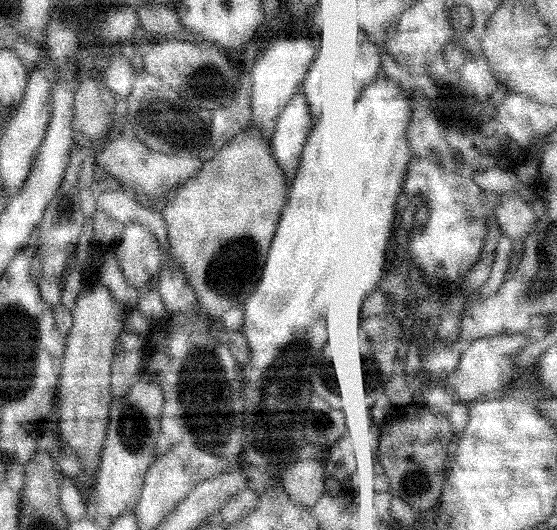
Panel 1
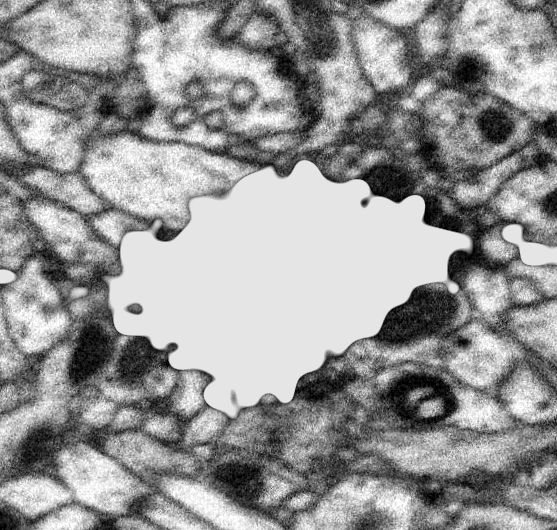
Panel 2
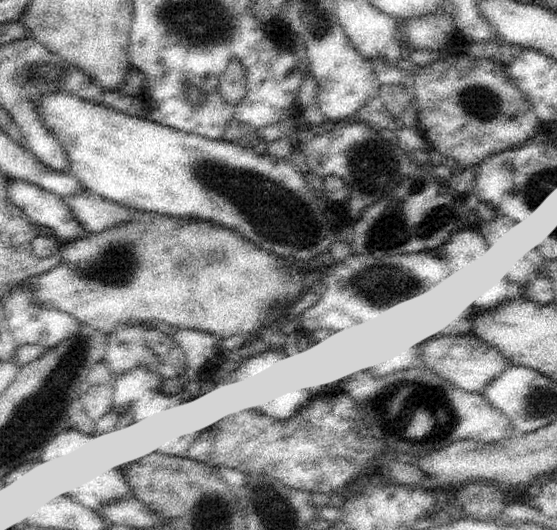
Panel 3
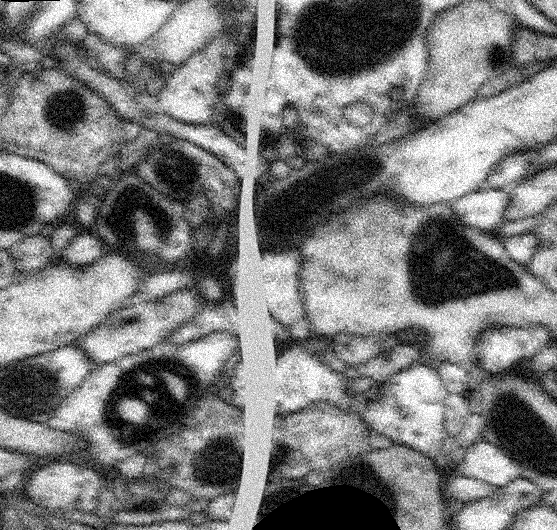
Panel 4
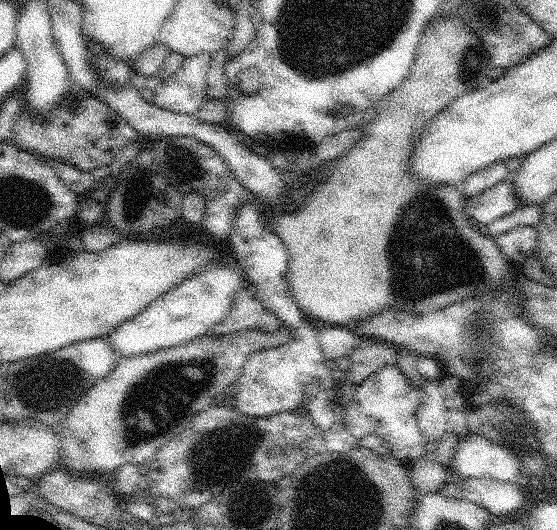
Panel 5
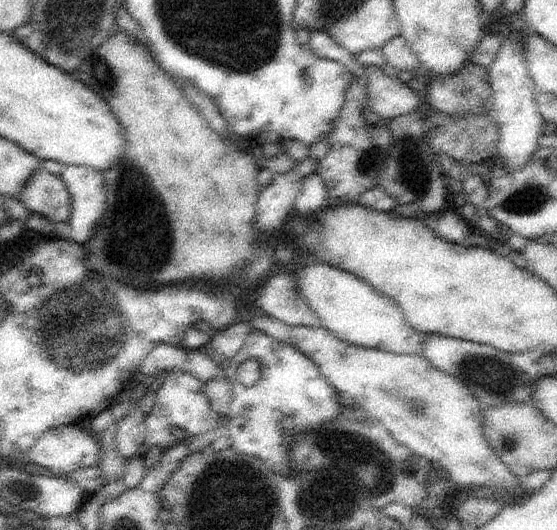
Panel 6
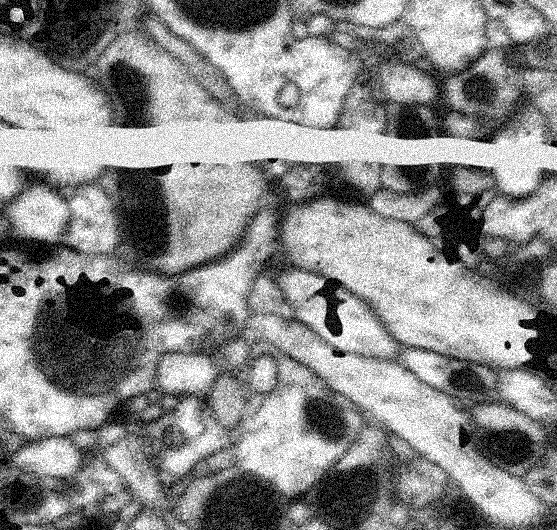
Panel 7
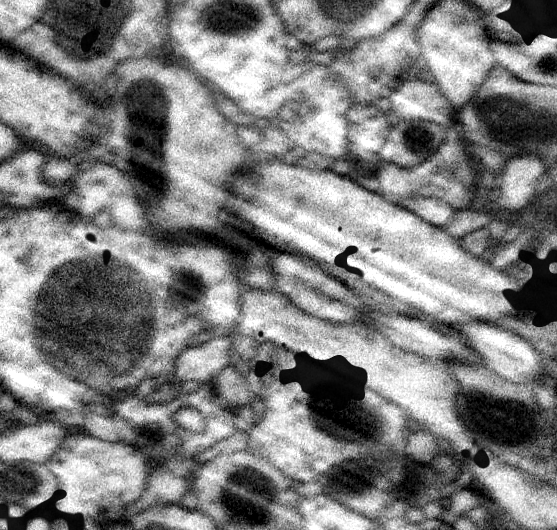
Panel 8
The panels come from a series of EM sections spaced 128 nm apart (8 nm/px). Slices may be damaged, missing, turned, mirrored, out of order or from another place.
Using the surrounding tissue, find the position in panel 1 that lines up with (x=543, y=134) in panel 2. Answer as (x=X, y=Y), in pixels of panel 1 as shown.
(x=419, y=527)

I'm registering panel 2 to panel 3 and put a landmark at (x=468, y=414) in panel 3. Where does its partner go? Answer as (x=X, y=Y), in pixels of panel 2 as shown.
(x=461, y=402)

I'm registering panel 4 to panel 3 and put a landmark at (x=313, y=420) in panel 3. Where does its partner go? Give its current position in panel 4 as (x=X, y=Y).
(x=237, y=407)

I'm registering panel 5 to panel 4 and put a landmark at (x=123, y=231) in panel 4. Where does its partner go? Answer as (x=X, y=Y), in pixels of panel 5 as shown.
(x=128, y=232)

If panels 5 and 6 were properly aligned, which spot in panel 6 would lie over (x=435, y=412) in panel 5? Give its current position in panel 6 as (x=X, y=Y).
(x=121, y=412)

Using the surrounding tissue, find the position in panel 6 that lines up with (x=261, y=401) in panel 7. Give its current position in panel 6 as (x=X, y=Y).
(x=261, y=389)

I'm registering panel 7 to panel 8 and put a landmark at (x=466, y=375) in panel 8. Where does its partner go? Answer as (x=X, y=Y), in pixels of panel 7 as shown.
(x=466, y=395)

